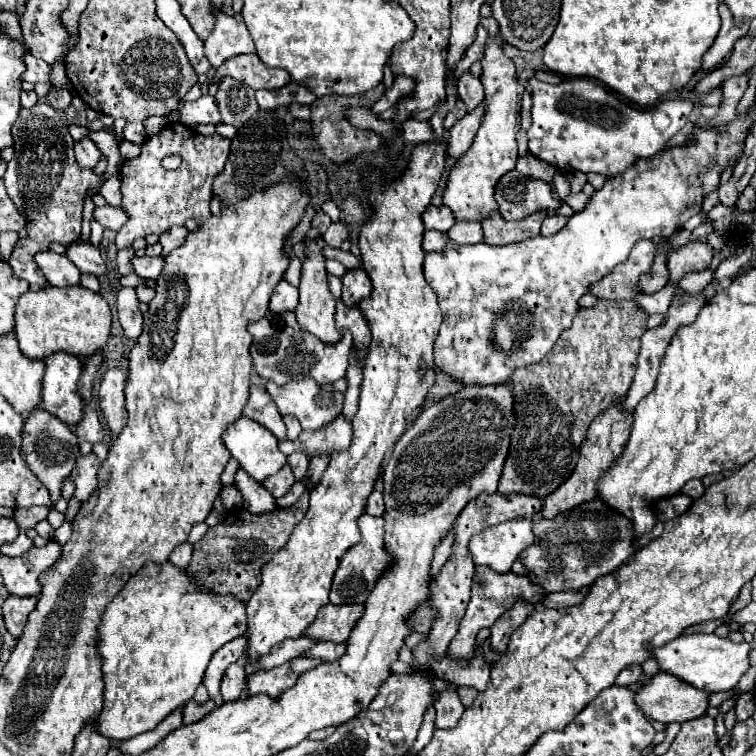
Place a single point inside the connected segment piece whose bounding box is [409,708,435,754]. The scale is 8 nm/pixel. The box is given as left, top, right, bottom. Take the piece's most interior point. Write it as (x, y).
(428, 728)

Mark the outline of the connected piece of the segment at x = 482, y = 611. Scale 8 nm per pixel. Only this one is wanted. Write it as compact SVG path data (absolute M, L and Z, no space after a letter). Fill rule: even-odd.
M475 568L475 574L473 574L473 588L471 588L471 600L467 604L467 610L459 622L459 630L457 634L453 636L451 644L449 644L449 650L447 650L447 656L453 658L453 660L461 660L461 662L467 662L473 658L473 644L475 644L475 634L481 630L481 628L489 628L493 626L493 622L497 618L501 618L511 606L513 602L517 600L523 600L523 602L531 602L531 604L541 604L543 600L547 598L547 592L533 584L531 578L527 576L519 576L519 574L513 574L513 572L507 572L507 574L497 574L497 572L491 572L491 568Z

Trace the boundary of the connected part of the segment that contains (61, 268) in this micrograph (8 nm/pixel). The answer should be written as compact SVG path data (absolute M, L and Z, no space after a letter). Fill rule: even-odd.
M51 250L37 252L35 262L51 286L79 284L81 272L79 272L79 268L75 268L75 264L71 264L71 260L67 260L65 254L55 254Z

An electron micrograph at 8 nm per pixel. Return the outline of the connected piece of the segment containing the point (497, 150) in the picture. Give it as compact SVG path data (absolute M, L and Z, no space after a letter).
M501 36L487 38L485 44L485 56L481 60L483 64L483 74L481 82L485 88L485 114L481 128L475 134L475 140L471 148L457 160L453 166L447 188L443 194L443 204L449 206L455 214L457 220L471 220L471 222L481 222L483 218L491 216L495 208L495 184L497 180L515 168L517 164L517 140L515 134L521 128L521 96L525 88L519 84L517 74L515 74L515 64L511 58L503 54L503 44L505 40Z

